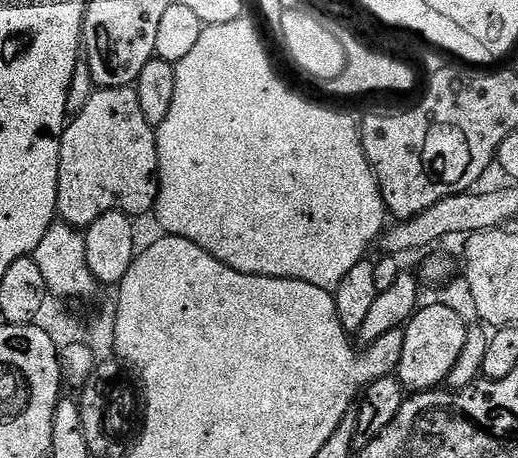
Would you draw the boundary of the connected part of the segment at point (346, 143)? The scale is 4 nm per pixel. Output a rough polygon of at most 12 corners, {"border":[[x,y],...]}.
{"border":[[254,23],[155,130],[164,234],[334,291],[389,214],[357,121]]}

